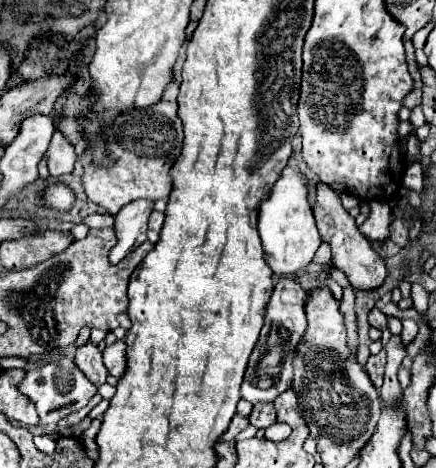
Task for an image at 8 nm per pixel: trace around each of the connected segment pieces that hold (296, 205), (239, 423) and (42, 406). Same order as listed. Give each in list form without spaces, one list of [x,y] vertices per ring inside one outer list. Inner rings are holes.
[[[287,166],[273,186],[271,196],[259,210],[259,234],[265,248],[265,260],[277,276],[295,274],[311,264],[317,248],[321,246],[321,236],[317,232],[315,218],[307,202],[307,182],[299,170]]]
[[[233,416],[233,420],[231,420],[231,424],[229,424],[229,428],[227,428],[227,432],[225,434],[221,434],[221,438],[219,438],[219,442],[229,442],[229,440],[235,440],[235,436],[241,432],[241,430],[245,430],[247,428],[247,424],[249,424],[249,420],[245,420],[245,418],[241,418],[241,416]]]
[[[61,358],[59,362],[27,370],[25,380],[21,382],[21,392],[35,402],[41,424],[57,424],[69,414],[85,408],[89,400],[97,394],[97,386],[85,378],[85,374],[73,364],[71,358]]]

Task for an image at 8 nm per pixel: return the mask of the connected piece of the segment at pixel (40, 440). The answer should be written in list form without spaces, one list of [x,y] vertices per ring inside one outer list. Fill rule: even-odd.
[[[41,434],[41,436],[35,436],[35,446],[41,450],[41,452],[53,452],[55,450],[55,438],[49,436],[49,434]]]

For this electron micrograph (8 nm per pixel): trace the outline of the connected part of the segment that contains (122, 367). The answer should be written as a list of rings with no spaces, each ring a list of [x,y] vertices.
[[[117,340],[113,346],[107,346],[103,350],[103,362],[109,370],[111,376],[121,378],[123,372],[127,370],[127,356],[125,356],[125,342]]]

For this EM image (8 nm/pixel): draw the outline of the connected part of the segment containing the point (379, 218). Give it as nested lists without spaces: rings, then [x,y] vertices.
[[[383,202],[371,206],[369,218],[359,226],[359,230],[370,241],[389,240],[389,206],[383,206]]]

